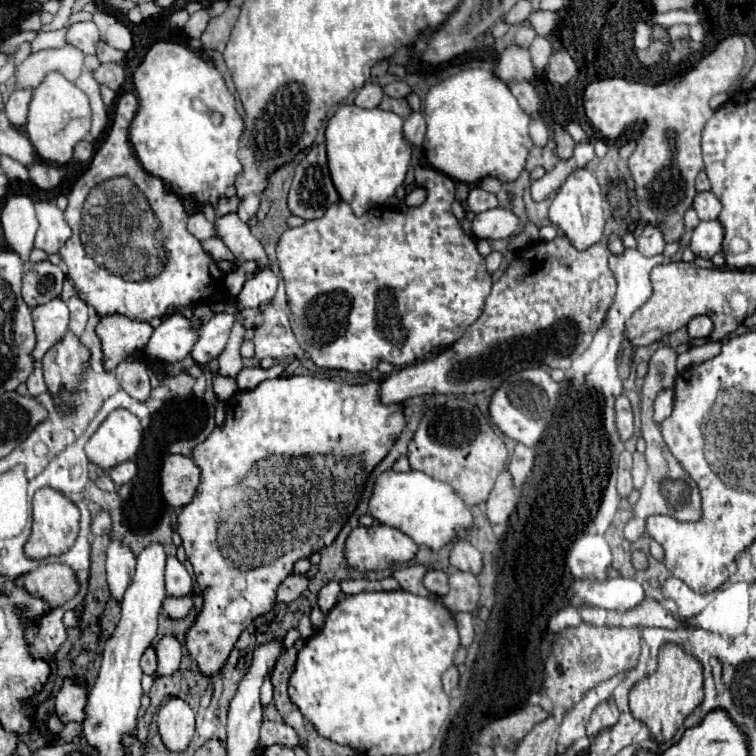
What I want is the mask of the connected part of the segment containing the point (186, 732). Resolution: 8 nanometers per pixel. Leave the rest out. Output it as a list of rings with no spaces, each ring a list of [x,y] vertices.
[[[170,698],[158,710],[158,730],[168,750],[186,750],[194,734],[194,710],[182,698]]]

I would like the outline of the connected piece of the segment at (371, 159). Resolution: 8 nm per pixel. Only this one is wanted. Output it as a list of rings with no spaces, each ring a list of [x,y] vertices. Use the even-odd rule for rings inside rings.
[[[340,104],[334,116],[326,124],[326,150],[328,150],[328,168],[332,182],[344,202],[354,208],[354,214],[364,214],[368,208],[376,204],[384,204],[390,196],[394,196],[396,188],[404,182],[412,146],[402,134],[402,118],[394,112],[386,112],[382,108],[358,108],[356,104]]]

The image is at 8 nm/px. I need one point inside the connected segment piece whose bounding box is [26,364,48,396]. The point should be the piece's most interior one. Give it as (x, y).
(36, 386)

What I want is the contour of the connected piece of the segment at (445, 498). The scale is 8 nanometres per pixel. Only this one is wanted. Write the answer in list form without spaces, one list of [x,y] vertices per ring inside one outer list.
[[[388,470],[378,474],[368,502],[368,514],[380,524],[402,530],[418,546],[424,544],[430,548],[442,548],[444,544],[452,542],[460,530],[472,526],[472,514],[464,500],[448,484],[438,482],[426,476],[424,472],[416,470],[408,472]]]

